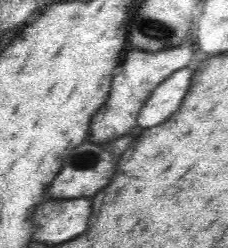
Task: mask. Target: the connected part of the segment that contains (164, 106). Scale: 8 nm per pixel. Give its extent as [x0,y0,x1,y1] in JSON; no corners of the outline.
[137,68,193,128]

